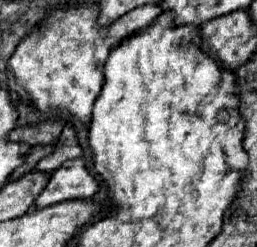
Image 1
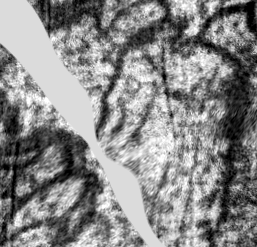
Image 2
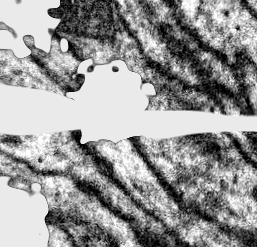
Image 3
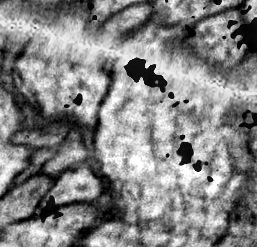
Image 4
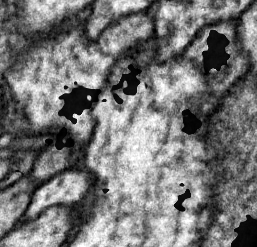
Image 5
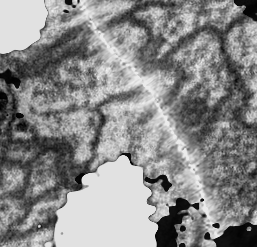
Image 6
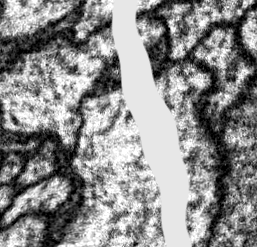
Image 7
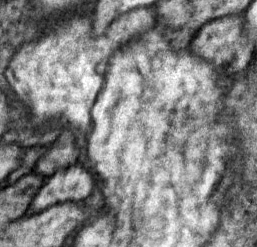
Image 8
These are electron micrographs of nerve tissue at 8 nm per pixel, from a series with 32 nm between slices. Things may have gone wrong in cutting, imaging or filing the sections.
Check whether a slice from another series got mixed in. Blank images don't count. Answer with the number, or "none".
3

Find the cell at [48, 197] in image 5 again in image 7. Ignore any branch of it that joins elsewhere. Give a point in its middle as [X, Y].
[50, 194]

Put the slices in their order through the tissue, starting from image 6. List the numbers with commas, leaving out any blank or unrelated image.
6, 7, 5, 2, 8, 4, 1

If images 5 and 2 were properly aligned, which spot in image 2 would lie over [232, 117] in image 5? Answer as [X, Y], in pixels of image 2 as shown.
[255, 96]

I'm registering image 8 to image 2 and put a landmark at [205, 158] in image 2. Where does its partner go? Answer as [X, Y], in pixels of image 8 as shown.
[196, 166]

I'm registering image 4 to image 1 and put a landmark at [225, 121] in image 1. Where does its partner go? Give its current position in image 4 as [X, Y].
[232, 122]

